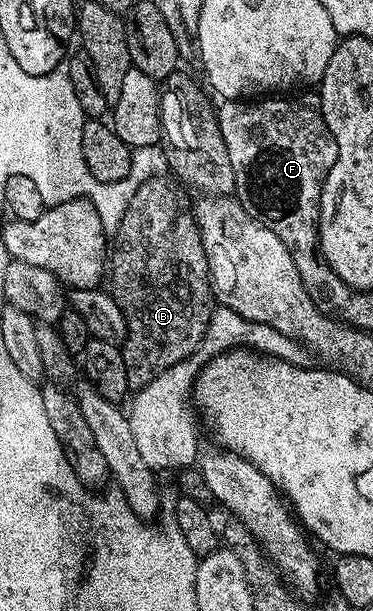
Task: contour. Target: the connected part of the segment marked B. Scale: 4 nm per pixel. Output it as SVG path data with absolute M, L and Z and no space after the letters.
M153 178L148 180L137 190L137 193L130 198L129 204L119 213L120 225L116 228L116 249L113 247L110 252L110 278L112 274L110 293L121 308L121 312L127 324L127 335L124 336L122 344L127 346L128 352L148 352L148 356L152 356L152 360L144 360L144 368L148 368L148 364L156 364L156 372L148 372L148 383L154 382L154 378L158 378L158 374L162 374L162 370L170 370L170 366L182 362L196 351L199 344L204 341L206 326L210 322L214 307L212 282L208 279L208 259L206 258L206 250L200 241L200 232L196 229L193 213L189 211L189 209L187 212L187 210L180 205L180 200L176 197L175 190L172 189L165 180L164 178Z

